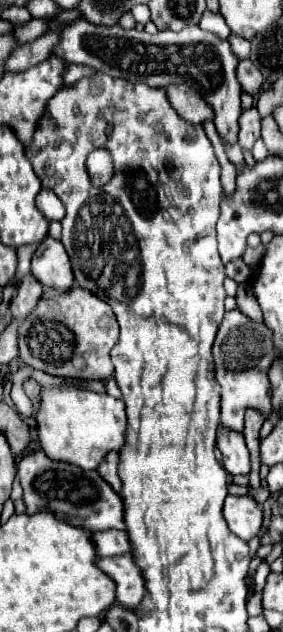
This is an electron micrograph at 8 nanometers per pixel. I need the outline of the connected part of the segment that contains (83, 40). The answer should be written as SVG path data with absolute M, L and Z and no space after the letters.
M83 18L61 24L59 42L51 52L53 56L63 58L65 62L83 64L95 68L97 72L105 72L115 78L125 78L131 82L147 82L151 86L167 84L167 68L189 68L183 76L185 82L195 84L197 92L205 96L205 100L215 110L215 126L225 144L237 142L239 130L239 112L241 112L241 84L235 78L235 68L239 58L231 52L227 40L201 30L199 26L187 26L181 32L161 30L157 34L147 34L145 30L125 30L121 26L95 26Z

